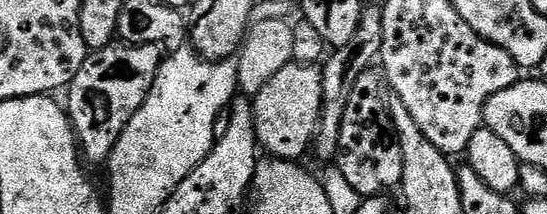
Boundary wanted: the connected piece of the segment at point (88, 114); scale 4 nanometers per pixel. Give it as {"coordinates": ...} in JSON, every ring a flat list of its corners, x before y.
{"coordinates":[[111,43,102,49,87,52,80,71,70,81,70,125,78,139,78,152,87,166,105,166,132,115,140,111,156,75,160,71,164,53,156,45,127,45]]}

